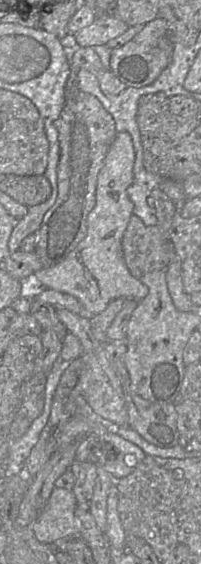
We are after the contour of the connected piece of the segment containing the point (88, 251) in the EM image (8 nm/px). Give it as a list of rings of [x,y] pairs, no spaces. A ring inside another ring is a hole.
[[[118,132],[105,157],[103,166],[98,174],[96,203],[88,215],[88,230],[85,238],[59,264],[51,267],[42,267],[25,280],[28,290],[25,294],[34,298],[43,289],[53,289],[76,297],[92,316],[102,312],[111,300],[122,297],[140,301],[148,294],[148,287],[134,277],[124,259],[122,239],[124,232],[133,214],[133,202],[130,200],[127,189],[133,182],[133,166],[135,151],[128,132]]]

